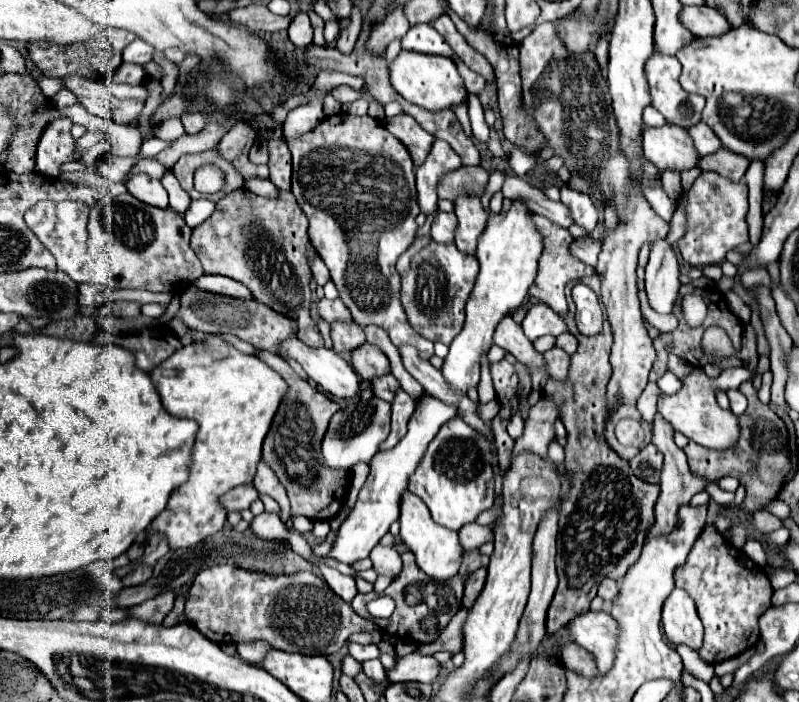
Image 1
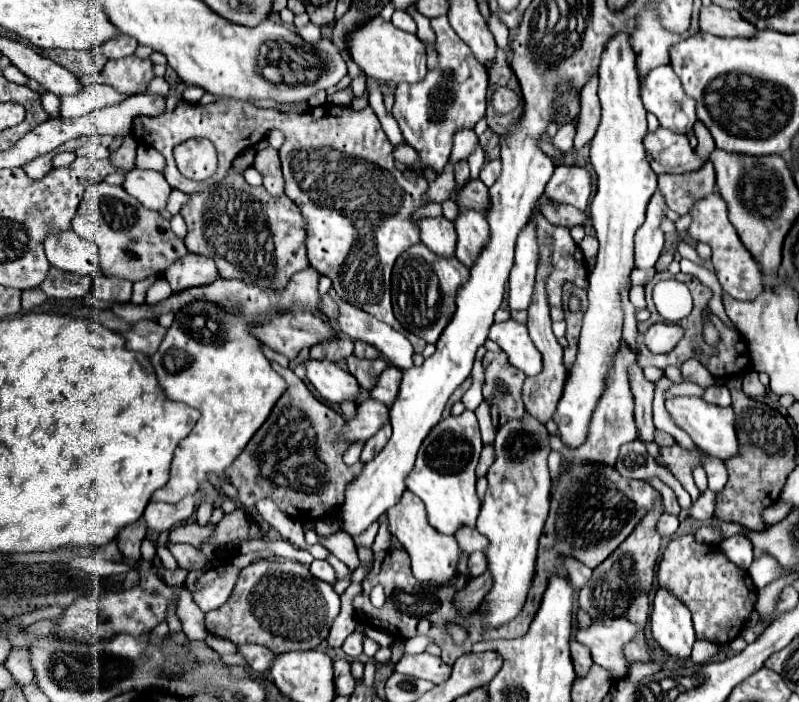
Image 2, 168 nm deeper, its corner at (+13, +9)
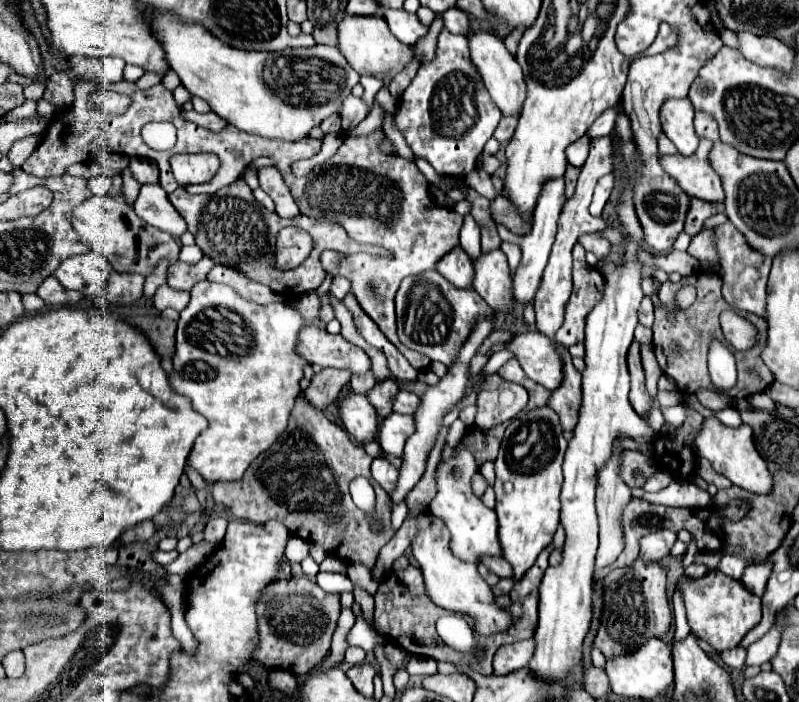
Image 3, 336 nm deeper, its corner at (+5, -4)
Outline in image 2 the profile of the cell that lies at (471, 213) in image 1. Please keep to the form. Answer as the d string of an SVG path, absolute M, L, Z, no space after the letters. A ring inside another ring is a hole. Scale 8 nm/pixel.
M462 209L460 217L456 219L456 233L458 233L458 245L456 245L456 257L460 263L464 263L468 269L476 263L476 255L484 249L484 245L490 239L488 221L484 215Z

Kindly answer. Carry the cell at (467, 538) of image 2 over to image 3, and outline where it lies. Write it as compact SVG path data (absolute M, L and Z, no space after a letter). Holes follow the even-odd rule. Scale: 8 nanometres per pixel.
M484 556L484 558L480 558L480 564L484 564L488 570L498 574L500 578L510 578L512 576L512 566L508 566L508 562L504 562L504 558Z

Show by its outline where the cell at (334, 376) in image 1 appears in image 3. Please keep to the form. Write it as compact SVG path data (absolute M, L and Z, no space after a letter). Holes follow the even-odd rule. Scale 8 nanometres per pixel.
M350 392L344 396L344 400L338 402L340 418L346 426L346 430L360 442L368 442L376 436L378 430L378 414L370 406L368 398L364 394Z

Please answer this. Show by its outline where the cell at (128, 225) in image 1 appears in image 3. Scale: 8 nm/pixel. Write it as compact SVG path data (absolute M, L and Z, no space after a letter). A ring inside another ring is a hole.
M92 196L76 206L72 226L78 232L80 242L108 258L112 270L120 274L140 274L146 278L148 274L152 274L160 260L168 260L168 264L172 264L178 260L180 254L176 238L172 238L168 232L148 226L130 204L112 196Z

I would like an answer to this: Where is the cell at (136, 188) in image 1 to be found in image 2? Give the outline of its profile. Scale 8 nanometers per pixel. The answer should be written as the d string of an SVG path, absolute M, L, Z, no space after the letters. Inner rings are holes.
M132 169L130 173L126 173L124 189L132 197L136 197L140 205L154 211L164 211L172 193L172 187L164 179L164 175L152 169Z

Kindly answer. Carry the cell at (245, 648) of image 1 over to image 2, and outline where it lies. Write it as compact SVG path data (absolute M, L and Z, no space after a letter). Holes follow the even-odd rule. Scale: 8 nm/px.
M238 645L238 653L250 663L252 671L258 675L264 675L274 661L274 653L270 649L264 649L262 645Z

